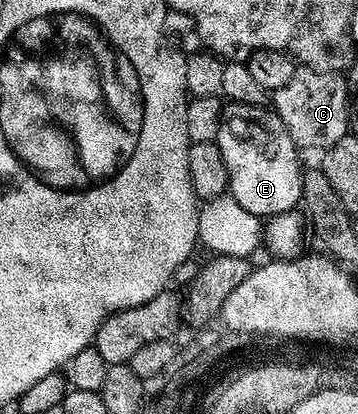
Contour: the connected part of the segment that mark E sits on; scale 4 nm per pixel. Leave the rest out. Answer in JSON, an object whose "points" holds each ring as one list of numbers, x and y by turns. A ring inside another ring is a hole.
{"points":[[226,104,221,110,219,135,215,144,223,155,223,163,227,163,228,196,233,197,235,203,243,207,243,211,262,219,270,219,294,212,302,204,301,188,304,185,303,166,301,167,302,154,291,139,291,135,287,135,287,127,283,127,283,119,279,119,279,115,273,112,272,108]]}

